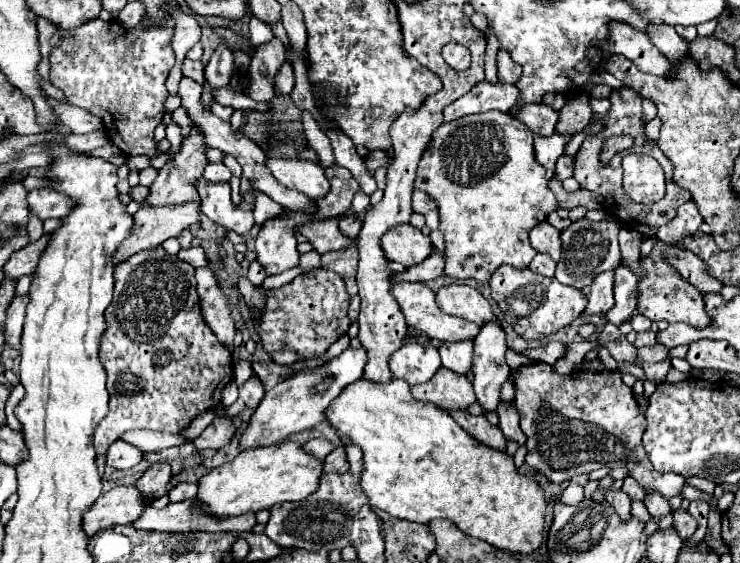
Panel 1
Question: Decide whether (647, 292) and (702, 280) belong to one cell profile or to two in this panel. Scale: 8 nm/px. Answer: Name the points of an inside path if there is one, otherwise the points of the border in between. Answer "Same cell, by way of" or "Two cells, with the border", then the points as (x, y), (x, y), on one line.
Two cells, with the border (669, 245), (669, 248), (664, 252), (668, 262), (672, 263), (673, 269), (676, 269), (677, 273), (681, 274), (681, 277), (689, 280), (703, 293)

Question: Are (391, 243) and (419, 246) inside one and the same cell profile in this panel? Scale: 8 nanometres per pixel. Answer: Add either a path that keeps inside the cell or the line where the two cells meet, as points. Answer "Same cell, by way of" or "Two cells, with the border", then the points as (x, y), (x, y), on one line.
Same cell, by way of (405, 242)

